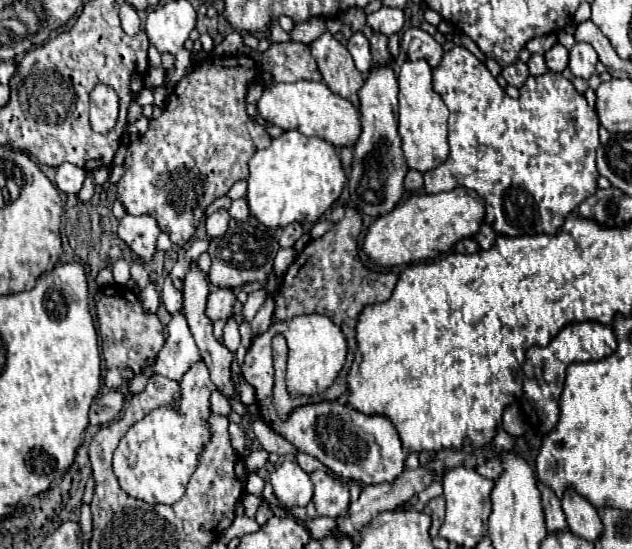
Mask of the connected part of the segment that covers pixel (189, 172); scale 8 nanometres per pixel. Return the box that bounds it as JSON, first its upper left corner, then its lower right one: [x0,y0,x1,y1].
[117,40,321,244]

